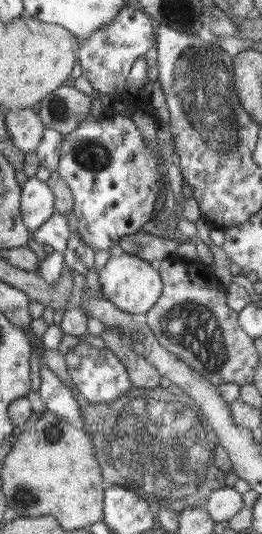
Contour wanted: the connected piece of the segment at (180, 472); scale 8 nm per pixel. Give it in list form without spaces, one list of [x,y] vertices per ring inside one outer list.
[[[44,350],[42,364],[70,388],[80,404],[85,430],[91,435],[100,471],[110,485],[136,491],[143,499],[154,500],[160,510],[180,513],[184,508],[206,506],[212,491],[224,488],[225,473],[215,466],[212,450],[216,442],[213,428],[193,401],[174,388],[132,387],[111,403],[91,404],[74,388],[65,356],[59,350]]]

